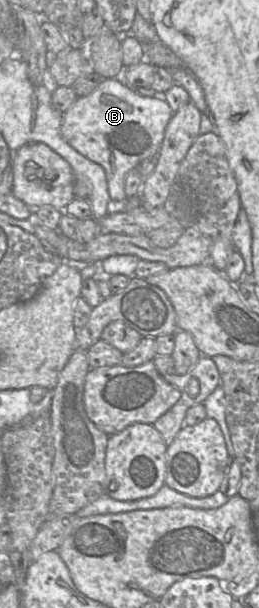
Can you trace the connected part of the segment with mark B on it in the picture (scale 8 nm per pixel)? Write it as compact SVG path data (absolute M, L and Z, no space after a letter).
M105 78L87 96L81 96L62 115L61 135L76 151L103 167L111 200L120 202L128 197L125 193L126 174L147 158L157 157L164 138L165 128L173 111L164 99L145 97L124 85L118 79Z

